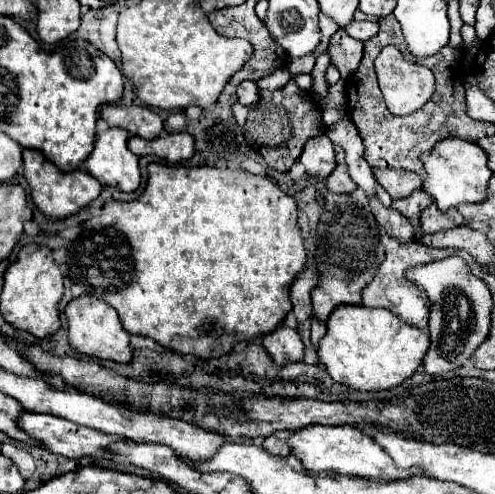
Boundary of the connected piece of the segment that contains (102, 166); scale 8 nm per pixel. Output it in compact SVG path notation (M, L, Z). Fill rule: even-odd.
M110 128L98 136L92 154L84 162L94 178L122 192L134 192L140 186L138 158L126 146L128 136L126 130Z

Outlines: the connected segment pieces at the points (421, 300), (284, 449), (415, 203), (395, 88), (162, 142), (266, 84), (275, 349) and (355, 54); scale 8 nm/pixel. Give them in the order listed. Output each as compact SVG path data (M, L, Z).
M382 234L380 242L386 248L386 258L378 266L372 282L362 290L362 304L368 306L368 308L386 308L392 314L396 314L398 318L402 318L404 322L426 330L428 328L428 298L426 298L424 290L412 286L412 282L406 278L406 270L412 268L412 266L422 266L422 264L428 264L428 262L444 260L448 256L460 256L462 260L468 262L472 256L466 250L432 248L432 246L426 246L426 244L418 242L418 240L414 240L414 242L398 242L396 238L390 238L388 234Z
M280 430L280 432L274 432L272 436L268 436L268 438L264 440L262 446L266 446L266 450L270 450L272 454L288 456L292 450L290 450L290 446L286 444L286 440L288 440L292 434L294 434L292 430Z
M418 188L414 190L410 196L406 198L400 198L400 200L394 200L392 202L392 208L396 208L398 212L402 212L406 218L410 218L410 222L418 228L420 232L420 226L418 226L418 218L420 218L420 212L432 204L432 196L426 194L424 188Z
M394 46L382 48L382 52L376 58L374 66L376 66L380 90L384 94L386 106L388 106L388 110L392 114L412 114L412 112L416 112L418 108L422 108L430 100L430 96L434 92L434 84L436 84L432 70L404 58L398 48L394 48Z
M184 132L176 134L164 134L154 140L142 140L142 138L130 138L128 142L130 150L136 156L158 156L166 162L178 164L182 160L188 160L194 154L194 138Z
M280 68L280 70L276 70L274 74L270 74L270 76L266 76L266 78L260 78L260 80L256 82L256 86L258 86L260 90L278 90L278 88L286 86L286 82L288 82L288 70L286 70L286 68Z
M280 326L278 330L264 336L264 348L272 356L272 360L280 366L302 362L304 358L304 344L296 330Z
M338 30L327 47L330 55L330 62L340 71L341 78L346 80L351 77L360 60L362 60L362 50L364 44L360 40L354 40L352 36L348 36L344 30Z

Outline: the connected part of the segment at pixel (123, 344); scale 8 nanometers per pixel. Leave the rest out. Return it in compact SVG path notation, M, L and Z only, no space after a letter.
M80 296L74 298L66 306L66 316L68 316L68 338L72 348L80 350L82 354L96 356L102 360L114 360L114 362L130 362L132 360L132 346L130 346L130 334L124 330L116 310L94 298L94 296Z

